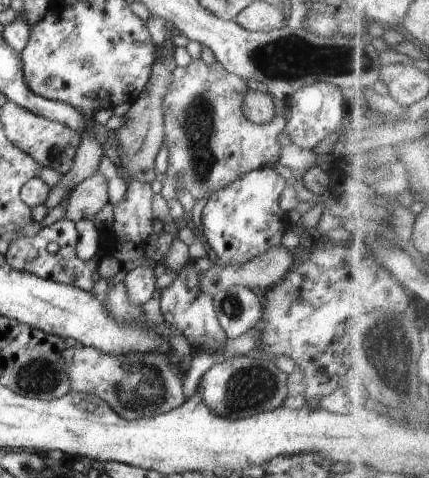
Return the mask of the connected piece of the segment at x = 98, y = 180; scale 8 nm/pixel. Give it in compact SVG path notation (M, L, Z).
M96 172L71 191L65 218L74 223L82 219L94 220L94 217L108 203L108 181L102 173Z

